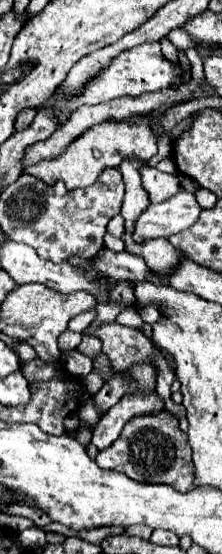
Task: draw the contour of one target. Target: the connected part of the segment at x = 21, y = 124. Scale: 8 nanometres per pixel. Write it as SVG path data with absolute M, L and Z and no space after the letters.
M28 108L28 110L22 110L20 112L20 116L16 118L16 130L24 130L26 126L30 126L32 124L32 120L34 120L34 116L36 116L36 110L34 108Z

